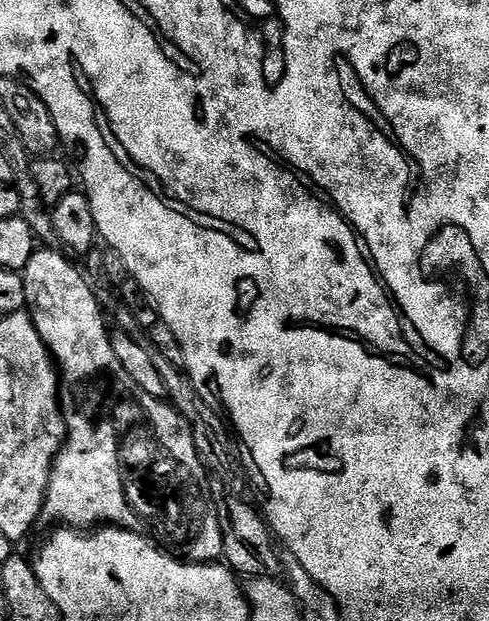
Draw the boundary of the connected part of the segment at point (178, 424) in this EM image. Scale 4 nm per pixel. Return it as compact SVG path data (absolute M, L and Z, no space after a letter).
M55 248L36 249L27 269L22 271L31 319L61 375L61 409L63 423L67 425L63 448L51 469L42 521L59 522L55 524L63 528L118 526L120 530L131 530L151 539L184 562L218 563L223 557L221 524L211 495L209 470L194 446L189 424L175 407L162 398L149 396L121 368L113 353L103 310L91 291L92 283L66 253L51 249Z

